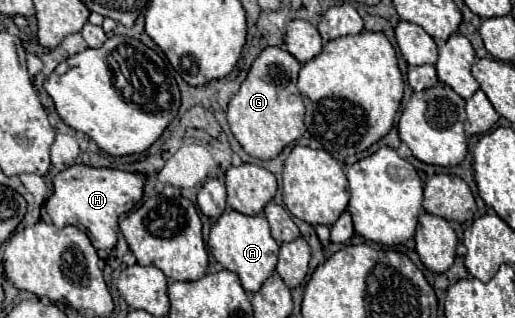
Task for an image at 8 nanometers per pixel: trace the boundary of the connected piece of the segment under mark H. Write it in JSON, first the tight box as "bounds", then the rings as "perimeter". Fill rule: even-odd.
{"bounds":[45,164,143,250],"perimeter":[[[73,164],[53,178],[53,194],[47,198],[45,208],[53,224],[77,226],[87,232],[97,250],[113,248],[117,242],[118,221],[121,214],[129,212],[143,196],[143,182],[137,174],[115,168],[93,168],[85,164]]]}

